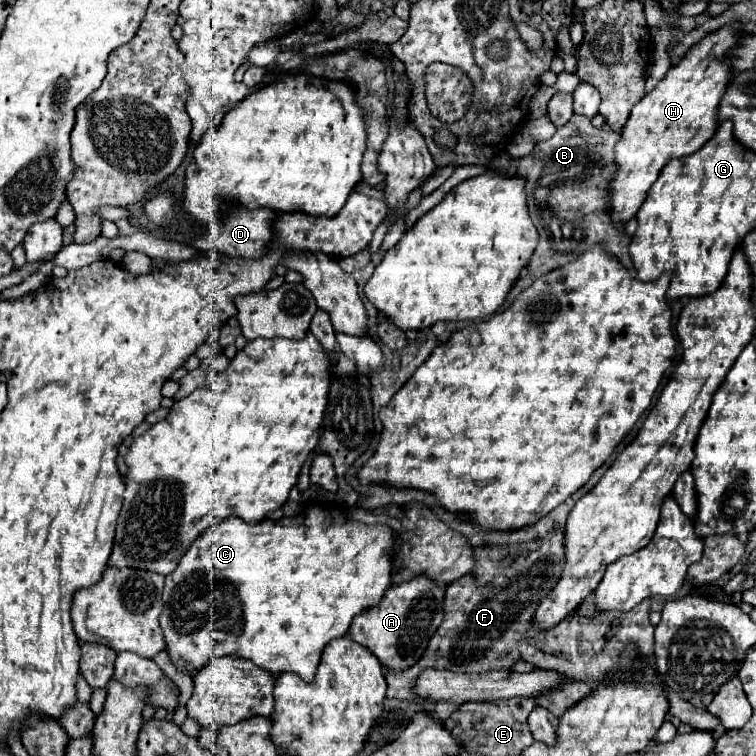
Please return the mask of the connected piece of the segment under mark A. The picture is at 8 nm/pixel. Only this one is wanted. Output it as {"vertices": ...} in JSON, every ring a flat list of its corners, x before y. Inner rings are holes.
{"vertices":[[417,575,411,581,391,585,377,605,365,609,351,621,351,639,371,649,385,667,407,669,423,655,429,639,443,621,445,589,445,583,431,581,425,575]]}

